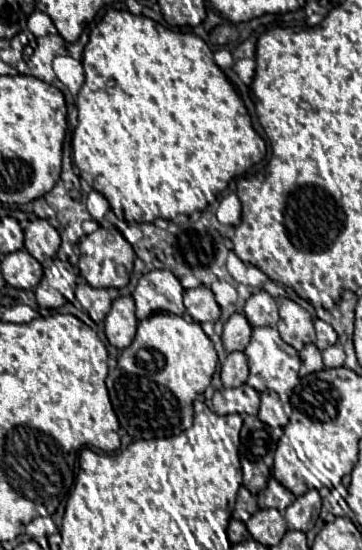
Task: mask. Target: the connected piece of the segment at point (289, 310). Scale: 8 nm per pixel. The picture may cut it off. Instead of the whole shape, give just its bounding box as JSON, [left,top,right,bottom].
[278,299,316,351]

